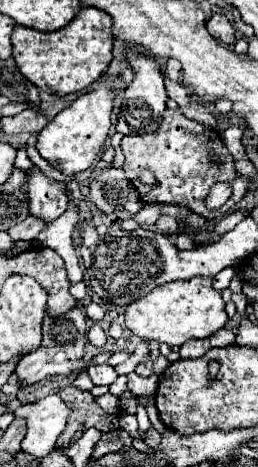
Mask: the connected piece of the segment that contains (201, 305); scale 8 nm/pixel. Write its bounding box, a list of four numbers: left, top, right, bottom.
[125,278,227,346]

